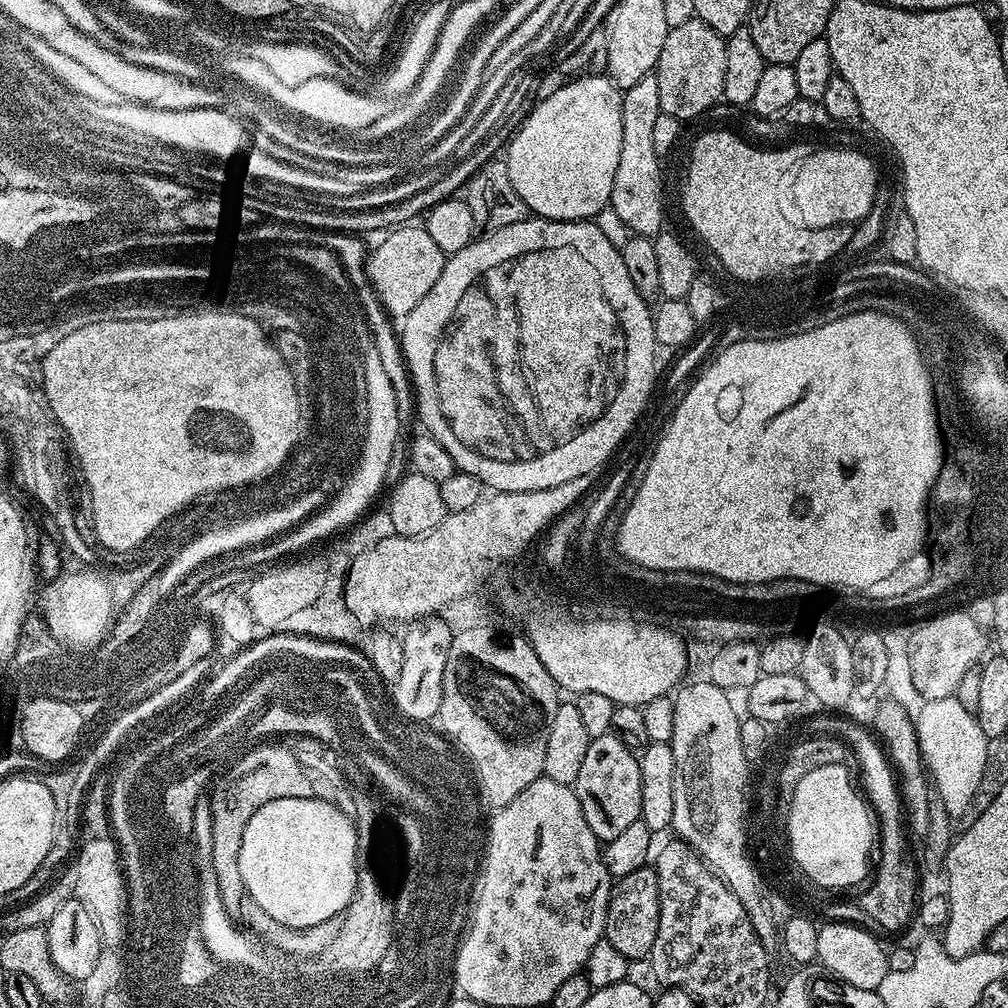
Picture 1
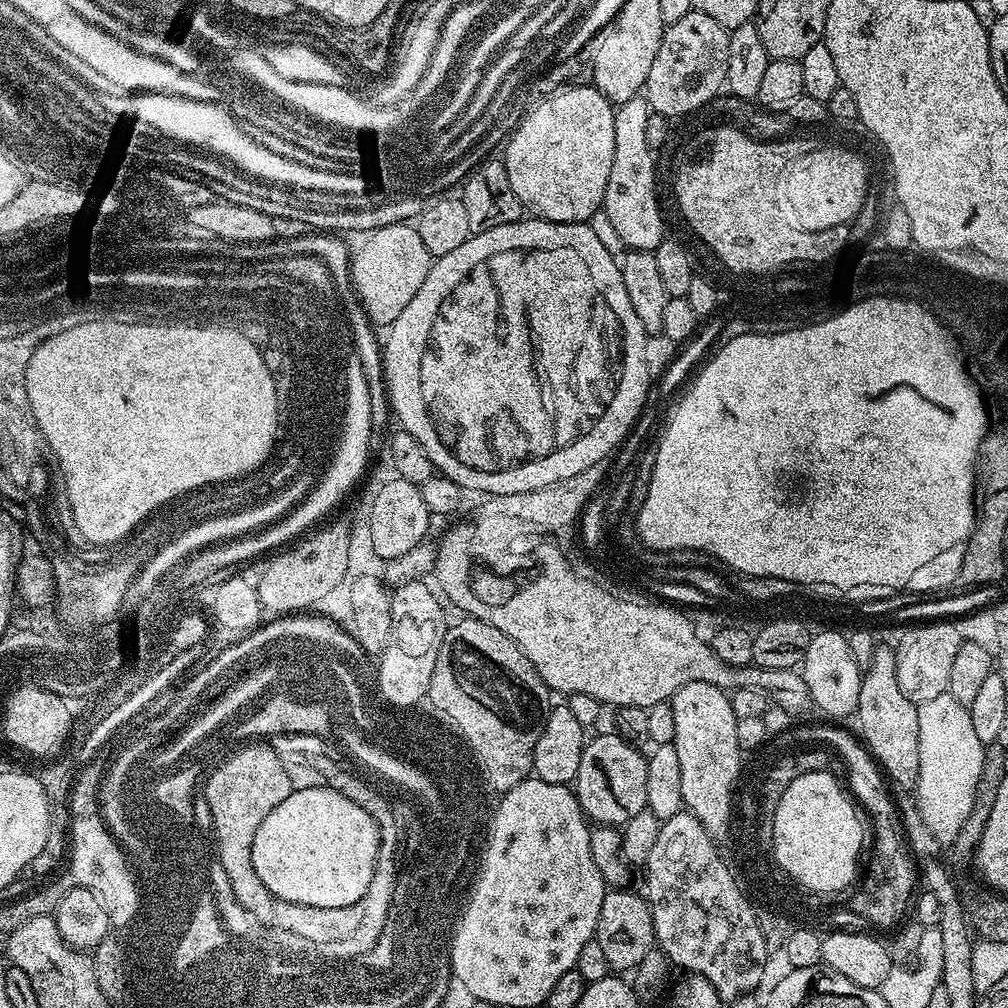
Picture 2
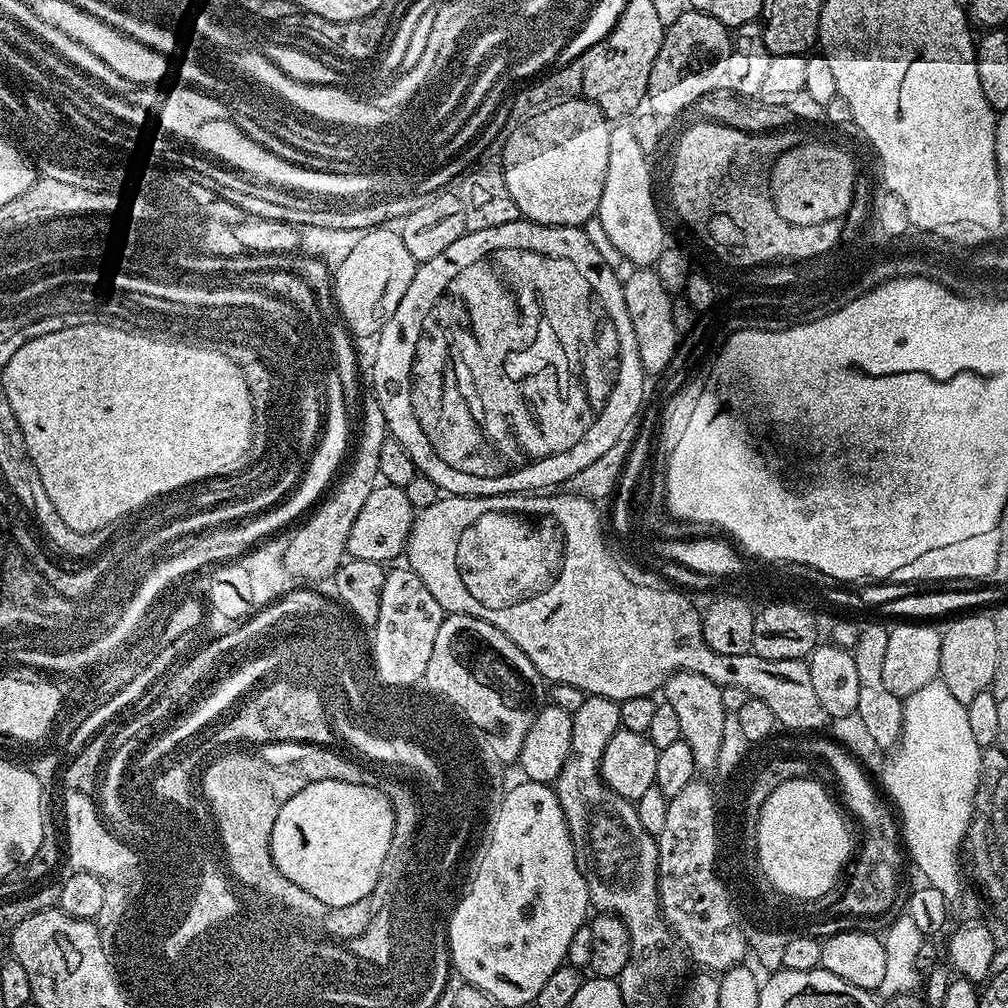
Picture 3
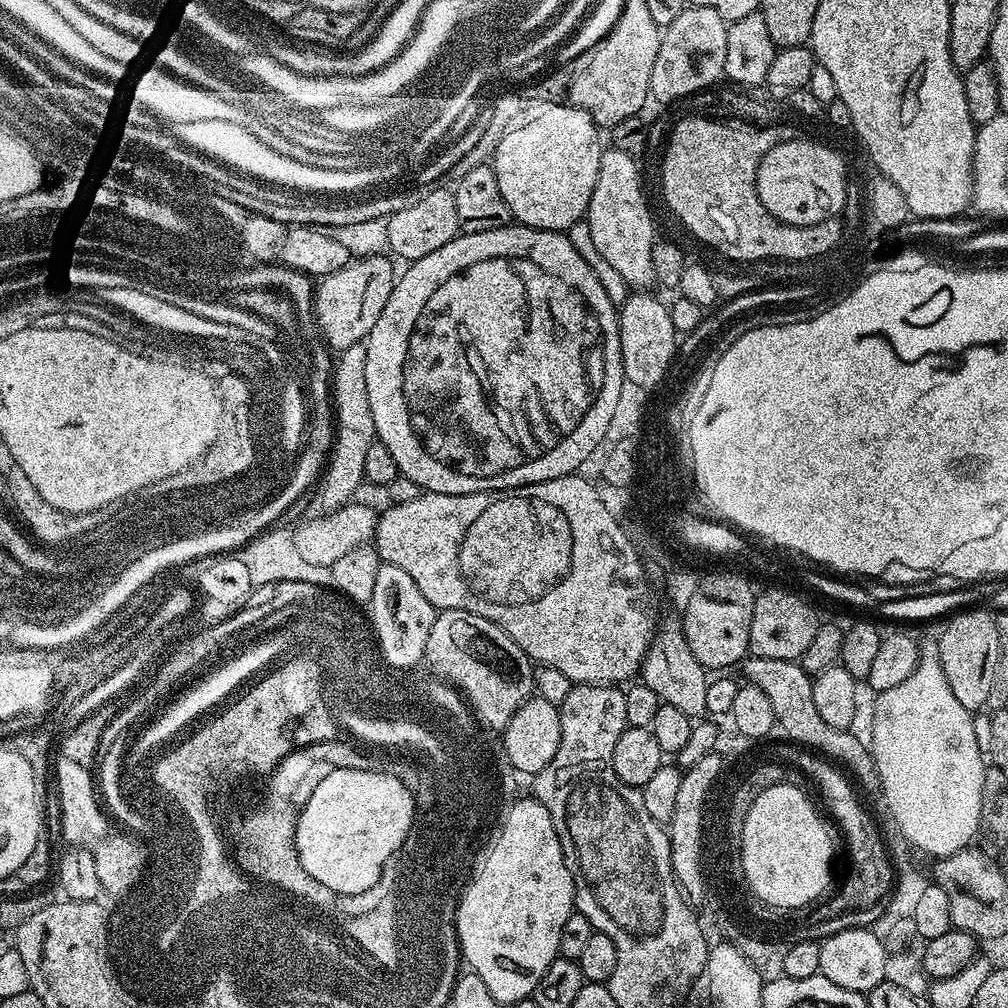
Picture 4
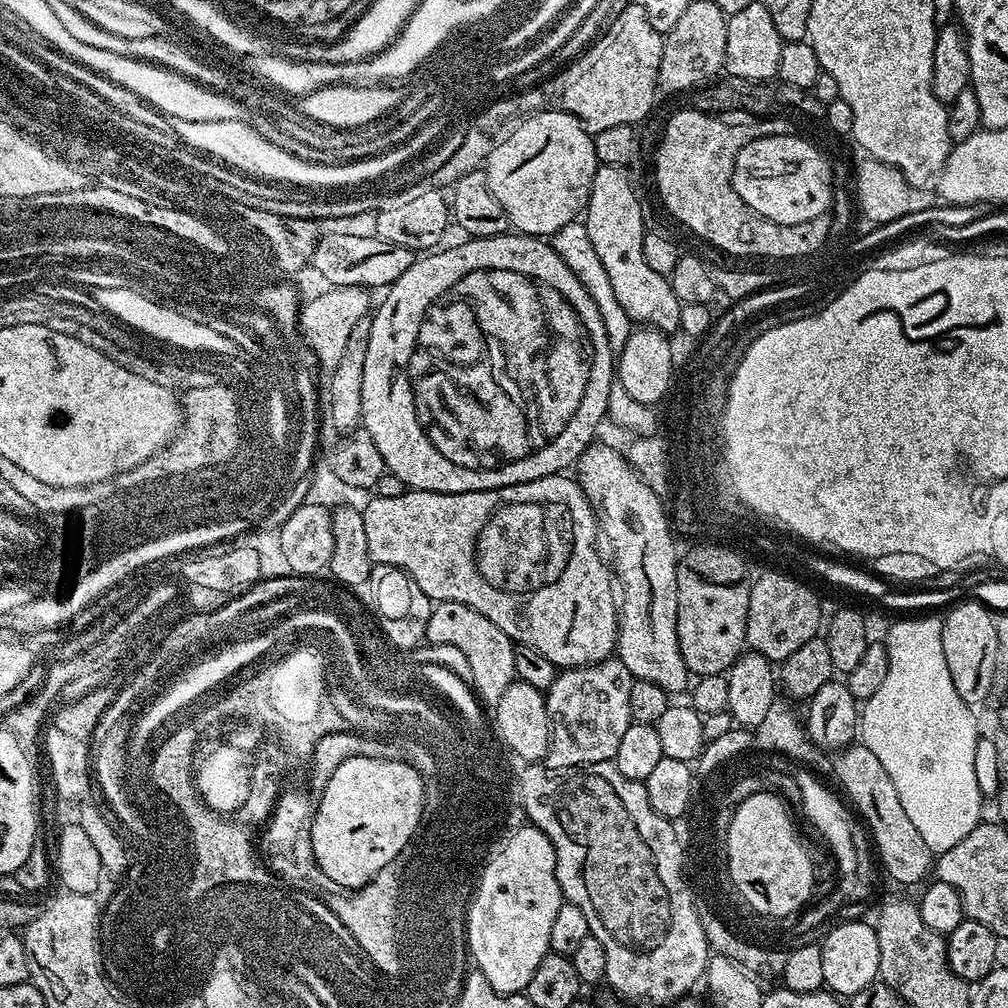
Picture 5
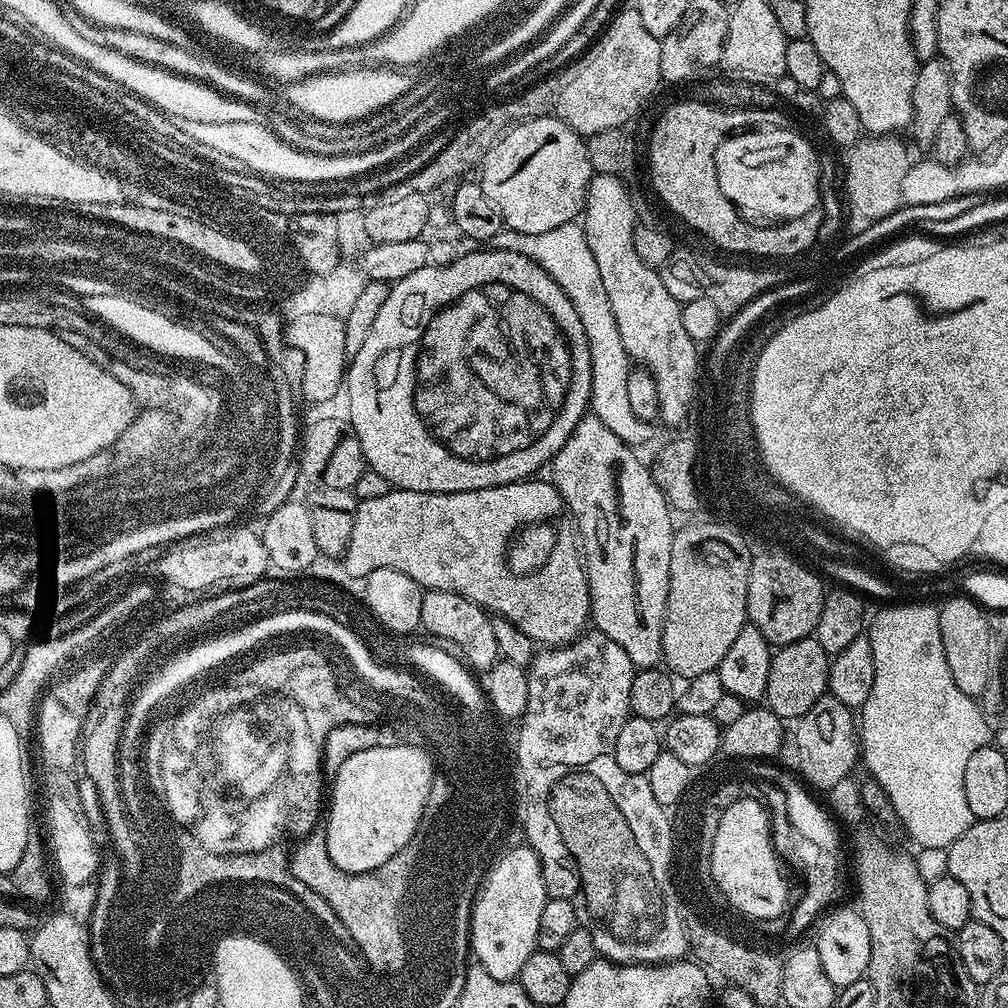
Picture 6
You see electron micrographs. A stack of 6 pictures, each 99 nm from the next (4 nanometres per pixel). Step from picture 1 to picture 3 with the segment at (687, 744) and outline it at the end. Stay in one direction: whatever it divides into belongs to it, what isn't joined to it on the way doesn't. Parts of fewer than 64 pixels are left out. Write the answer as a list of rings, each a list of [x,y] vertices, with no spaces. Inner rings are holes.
[[[675,672],[664,683],[663,699],[674,706],[674,714],[678,714],[680,735],[694,750],[694,762],[701,773],[708,772],[720,760],[720,747],[726,744],[726,713],[722,706],[722,688],[710,678],[693,672]]]

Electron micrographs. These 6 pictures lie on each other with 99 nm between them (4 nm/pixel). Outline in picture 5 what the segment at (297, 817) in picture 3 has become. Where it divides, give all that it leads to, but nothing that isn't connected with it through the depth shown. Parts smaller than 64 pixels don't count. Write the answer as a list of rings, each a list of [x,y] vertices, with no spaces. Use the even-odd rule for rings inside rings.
[[[350,758],[350,762],[342,762],[342,766],[338,766],[338,770],[334,771],[329,784],[325,786],[320,805],[317,808],[316,817],[312,824],[313,861],[319,875],[333,885],[336,886],[337,884],[340,887],[337,889],[340,890],[355,890],[363,886],[363,884],[368,884],[386,865],[392,862],[392,859],[398,854],[398,850],[402,850],[406,846],[406,842],[410,842],[414,830],[420,825],[423,808],[424,777],[418,774],[418,770],[414,764],[407,764],[401,760],[379,760],[378,758]]]

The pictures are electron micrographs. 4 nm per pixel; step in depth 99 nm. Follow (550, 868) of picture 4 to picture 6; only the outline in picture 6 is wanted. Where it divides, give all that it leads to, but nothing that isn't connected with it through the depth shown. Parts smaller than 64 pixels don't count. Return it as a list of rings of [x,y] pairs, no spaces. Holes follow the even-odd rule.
[[[516,846],[488,869],[472,905],[470,952],[494,978],[519,977],[526,958],[537,951],[538,922],[542,922],[542,910],[549,899],[540,859],[533,848]]]

